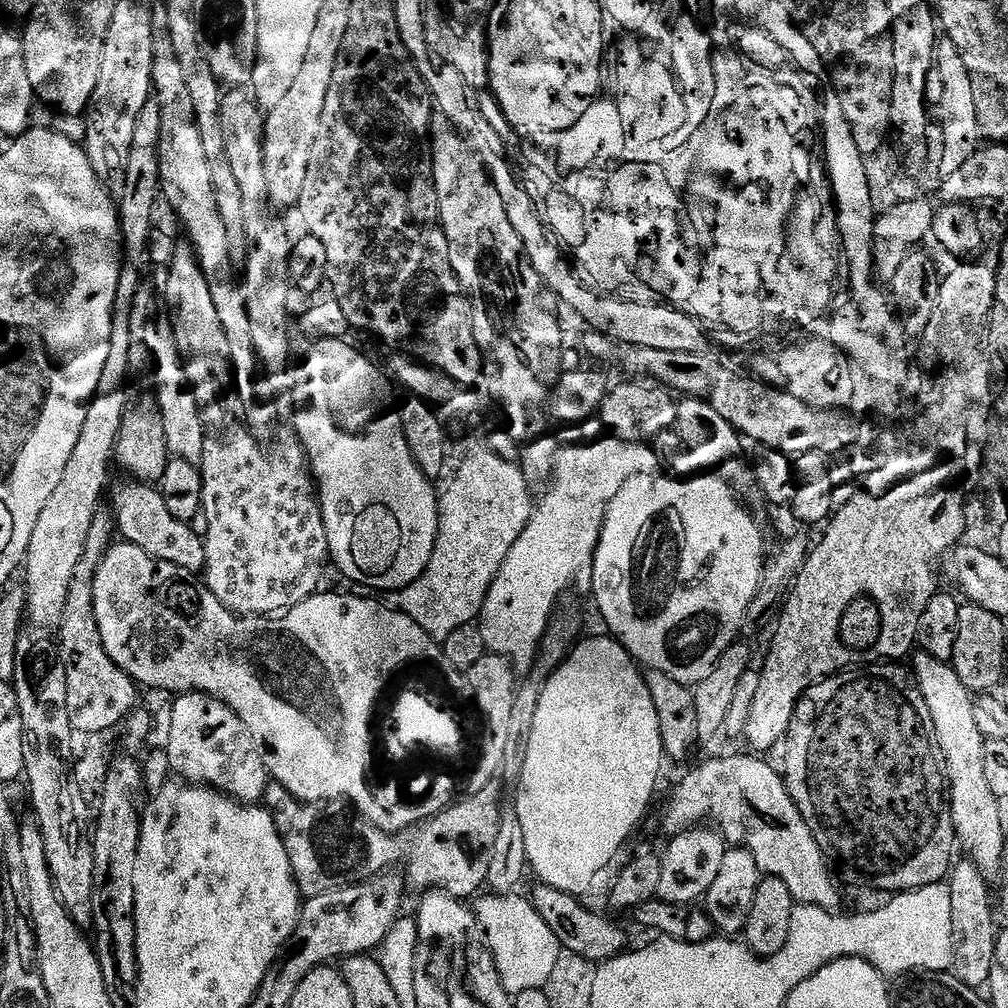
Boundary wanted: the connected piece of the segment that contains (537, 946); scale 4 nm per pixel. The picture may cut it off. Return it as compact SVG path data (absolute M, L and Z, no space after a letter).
M477 899L474 911L480 921L480 927L484 929L504 989L515 997L526 990L544 988L554 971L554 964L561 950L554 930L550 930L550 926L546 926L544 919L536 913L531 899L488 899L492 900Z

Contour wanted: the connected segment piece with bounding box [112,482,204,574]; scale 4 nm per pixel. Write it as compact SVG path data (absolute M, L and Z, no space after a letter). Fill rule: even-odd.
M140 482L129 483L129 488L124 488L112 504L116 507L116 524L125 541L140 548L146 555L161 565L173 564L176 568L185 568L188 572L196 574L204 571L204 542L199 535L191 532L189 525L181 520L176 520L168 510L166 502L162 499L155 487L145 486Z

